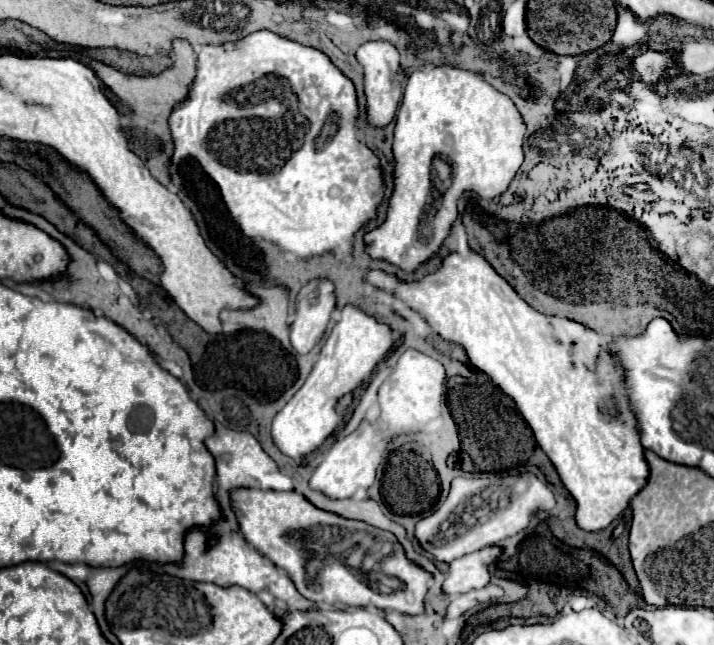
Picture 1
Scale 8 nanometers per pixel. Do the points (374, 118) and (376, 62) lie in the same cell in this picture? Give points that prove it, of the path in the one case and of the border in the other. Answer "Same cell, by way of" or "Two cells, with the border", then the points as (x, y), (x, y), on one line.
Same cell, by way of (376, 103), (386, 72)

